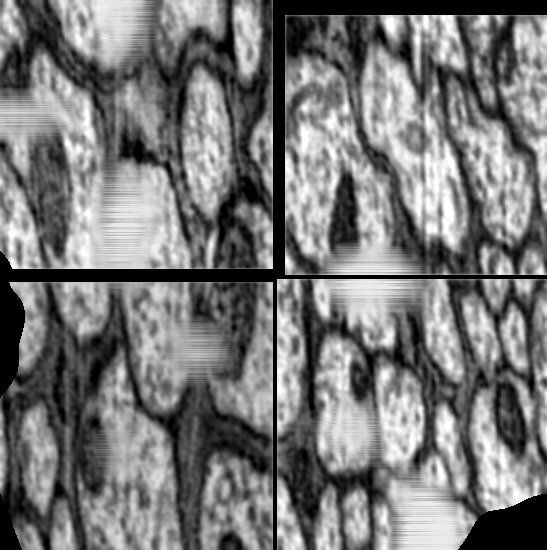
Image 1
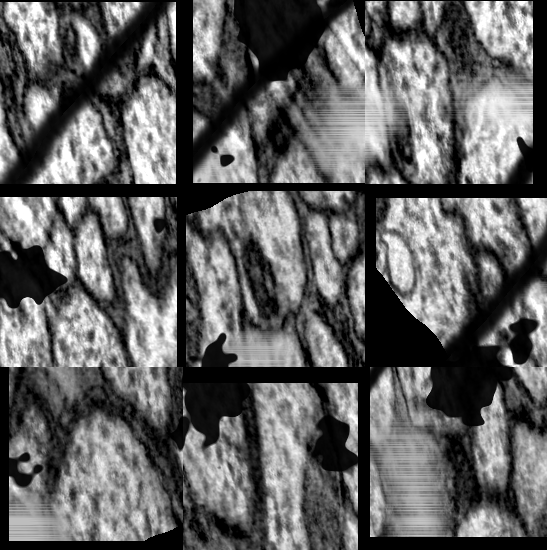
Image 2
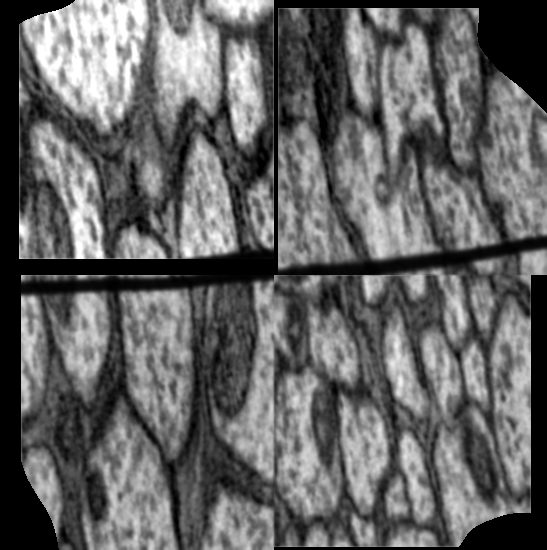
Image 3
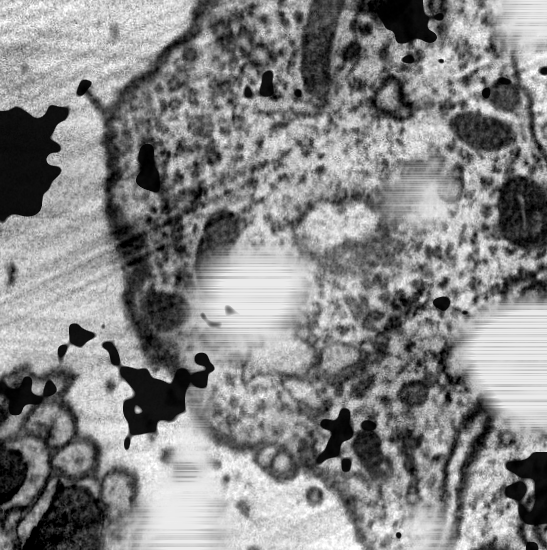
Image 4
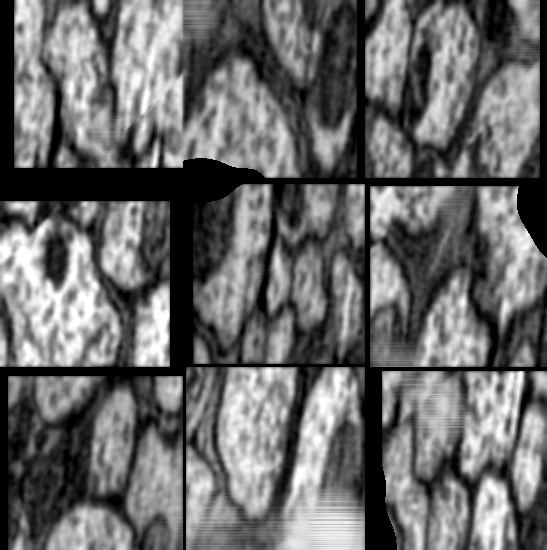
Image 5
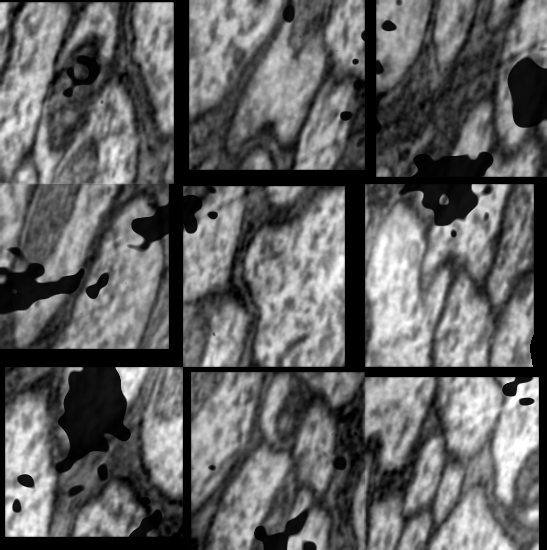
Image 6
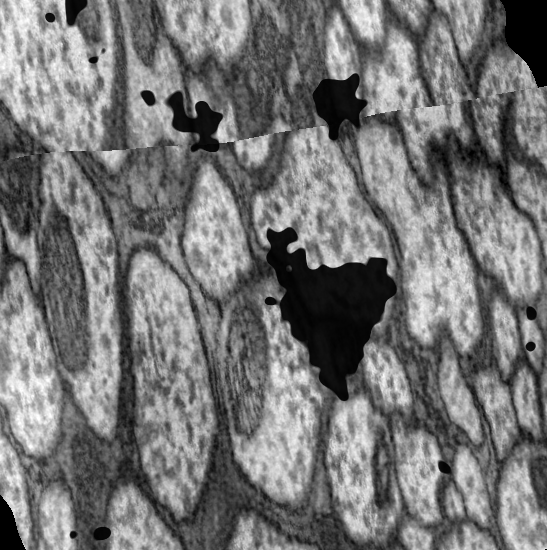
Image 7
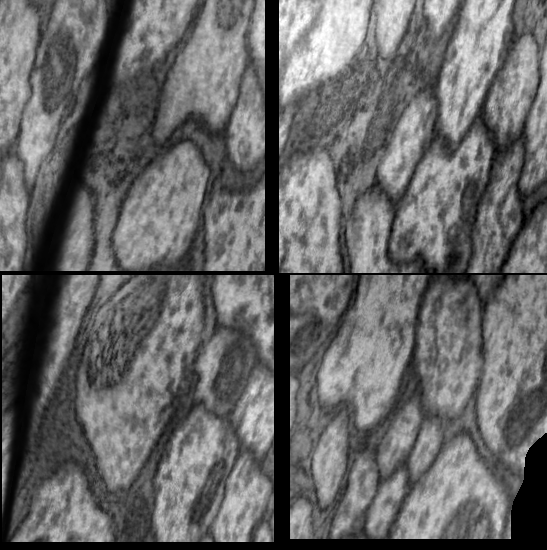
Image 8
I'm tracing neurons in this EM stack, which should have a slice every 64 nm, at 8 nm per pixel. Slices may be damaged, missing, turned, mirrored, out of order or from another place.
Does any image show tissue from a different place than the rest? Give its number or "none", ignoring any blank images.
4

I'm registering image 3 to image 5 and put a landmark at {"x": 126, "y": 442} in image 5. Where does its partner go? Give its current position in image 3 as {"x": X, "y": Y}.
{"x": 237, "y": 102}

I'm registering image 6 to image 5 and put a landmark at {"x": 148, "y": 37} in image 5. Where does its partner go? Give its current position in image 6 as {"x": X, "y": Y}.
{"x": 393, "y": 392}

